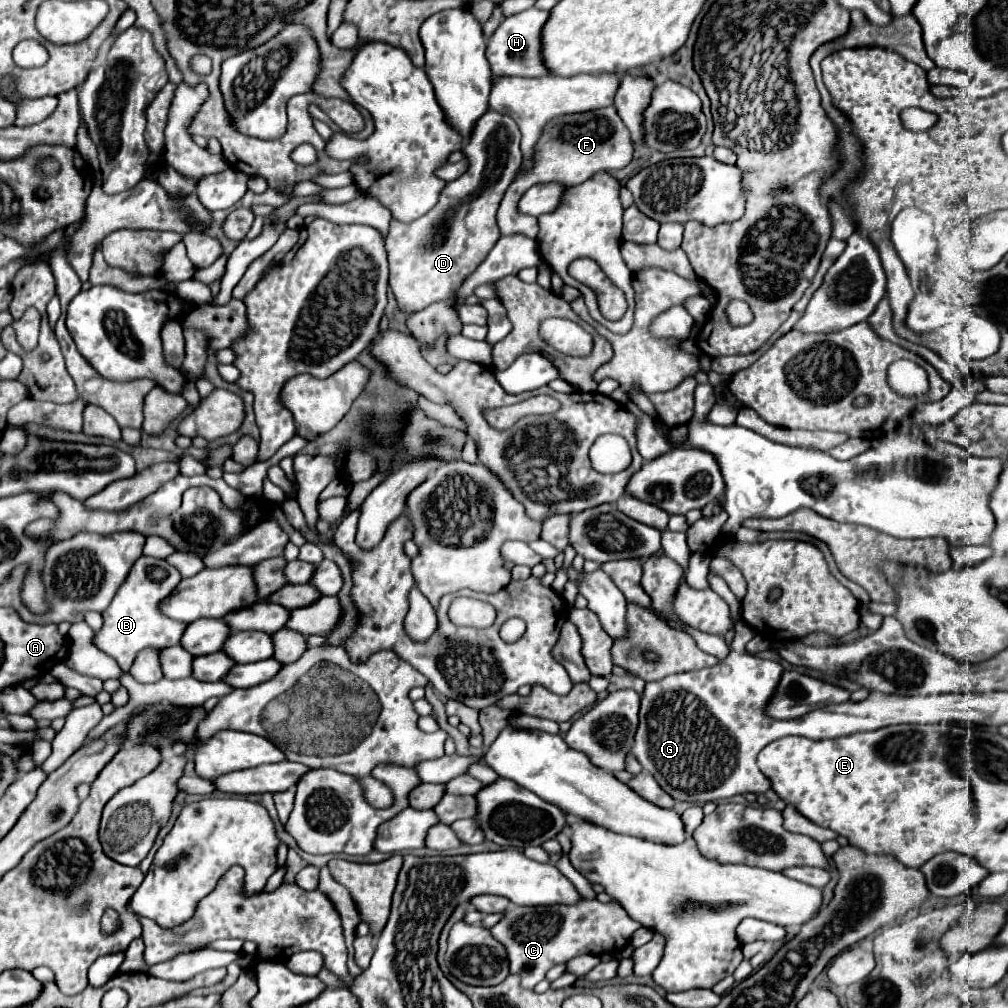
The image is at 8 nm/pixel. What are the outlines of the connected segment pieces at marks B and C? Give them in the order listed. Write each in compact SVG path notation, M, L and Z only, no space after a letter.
M139 557L137 563L133 565L127 581L119 587L115 599L103 613L103 629L95 633L95 645L113 657L123 671L129 671L137 653L143 651L143 647L173 647L181 641L187 623L163 617L159 611L159 605L165 597L173 593L173 589L179 585L181 575L179 571L169 565L165 559L155 559L155 557Z
M581 899L575 905L507 909L505 917L491 927L491 933L507 947L511 973L521 977L523 987L533 989L545 979L545 973L559 963L567 963L569 959L585 953L603 955L603 943L605 953L619 953L639 927L641 923L635 923L619 903Z

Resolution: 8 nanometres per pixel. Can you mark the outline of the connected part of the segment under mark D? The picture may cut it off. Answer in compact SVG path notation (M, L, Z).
M497 111L485 113L463 147L469 169L459 179L445 183L437 205L423 217L411 223L391 219L385 237L389 289L403 313L415 313L451 297L497 243L501 233L495 223L495 213L521 167L519 141L519 127L509 115Z

